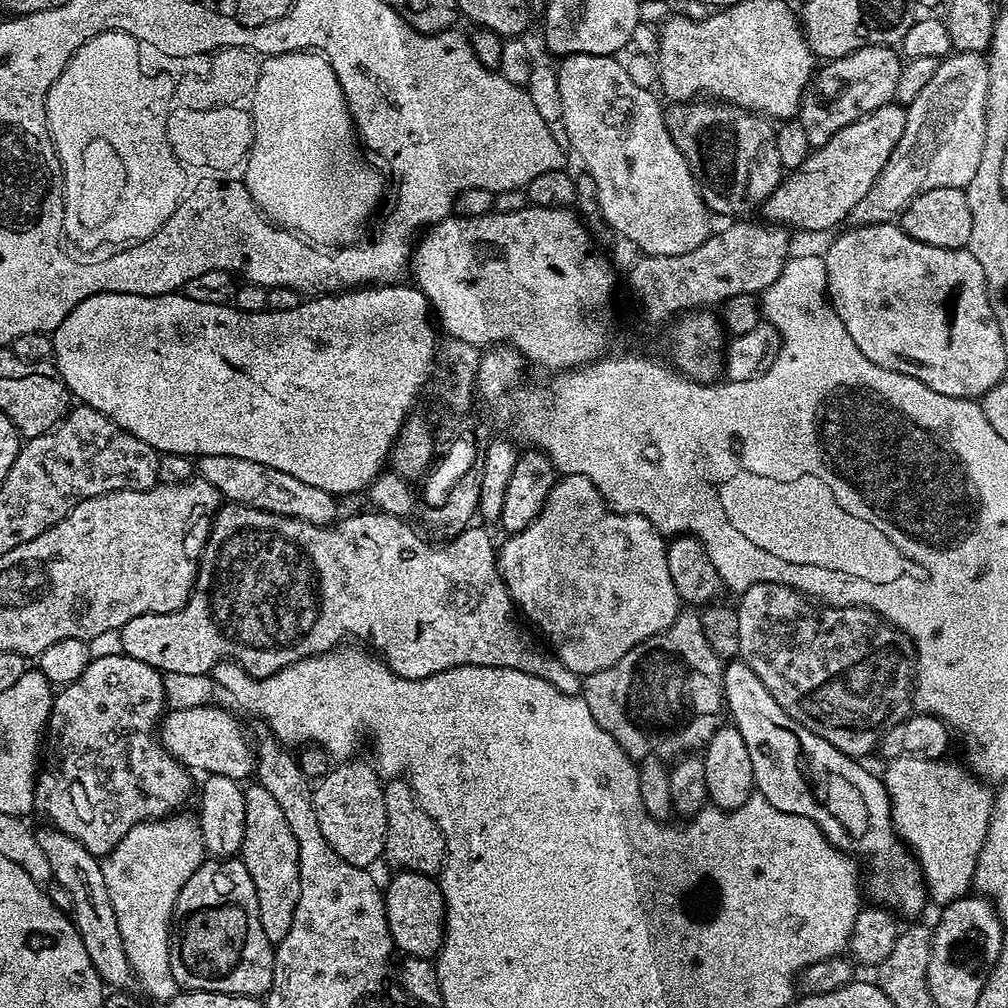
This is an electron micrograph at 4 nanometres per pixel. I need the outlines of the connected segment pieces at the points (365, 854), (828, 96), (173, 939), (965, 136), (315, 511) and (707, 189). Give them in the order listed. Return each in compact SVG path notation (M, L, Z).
M352 758L337 763L328 776L324 776L312 790L314 810L318 814L318 827L330 842L338 858L346 858L350 866L371 869L372 863L384 855L388 815L382 777L371 763Z
M875 44L874 46L862 46L862 50L854 50L842 58L827 61L823 67L821 72L819 69L813 75L812 81L808 83L803 96L800 97L798 113L802 130L806 130L806 142L810 142L813 150L826 146L826 142L830 142L830 138L834 138L834 134L838 134L838 130L850 126L850 122L854 122L864 113L878 110L896 100L896 87L898 86L898 74L902 67L902 56L895 47Z
M208 858L198 866L198 870L194 870L194 874L190 874L186 886L182 886L182 890L178 894L176 905L172 911L168 945L170 946L170 970L181 989L190 992L221 992L231 996L254 996L257 998L268 993L274 978L274 958L276 954L274 945L268 941L266 933L262 930L262 922L258 918L258 894L254 890L254 878L250 878L250 870L246 870L243 860L239 858Z
M977 52L953 53L941 61L934 76L926 82L914 102L907 105L906 127L894 151L887 159L882 171L874 180L874 185L865 197L849 212L849 225L887 224L895 221L908 208L909 202L920 192L942 188L967 187L982 154L985 142L985 106L989 94L989 68L987 59Z
M230 454L199 457L198 476L210 482L210 486L214 486L214 490L218 490L225 501L233 504L245 504L263 512L293 516L311 524L329 525L338 516L338 500L332 493L318 490L318 486L310 486L294 478L294 474L282 474L282 470L262 466L262 462L250 462L250 458L234 458Z
M676 102L671 105L672 109L670 107L667 109L666 119L670 138L674 146L678 146L682 158L686 158L709 213L717 217L718 215L732 216L728 218L743 217L751 208L759 209L782 179L776 145L776 128L769 117L758 112L747 112L745 108L723 102L700 103Z

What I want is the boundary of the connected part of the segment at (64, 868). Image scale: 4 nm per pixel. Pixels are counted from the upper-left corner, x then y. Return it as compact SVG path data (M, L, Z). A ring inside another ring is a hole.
M44 826L36 832L38 846L42 846L42 854L46 854L46 862L50 862L52 880L70 894L74 901L74 910L70 919L76 925L82 938L82 946L86 946L86 954L90 954L90 962L94 962L94 970L98 970L101 980L112 990L124 990L133 983L130 962L122 946L118 934L118 920L114 918L114 906L110 906L110 894L106 890L106 878L102 874L102 863L86 846L56 828Z

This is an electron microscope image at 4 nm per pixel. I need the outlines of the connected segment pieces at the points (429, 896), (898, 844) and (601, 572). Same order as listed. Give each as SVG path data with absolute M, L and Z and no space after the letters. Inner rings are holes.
M403 870L397 871L395 875L396 877L389 882L388 888L386 884L383 889L384 909L388 919L388 929L392 935L392 943L399 951L400 948L404 951L405 957L435 957L444 941L446 919L440 881L426 874Z
M735 658L729 659L724 664L724 702L726 705L727 715L730 717L731 723L738 730L738 734L742 734L742 742L746 742L746 750L750 750L750 766L754 766L754 785L755 791L766 798L766 802L770 802L770 806L778 806L778 810L782 810L786 814L798 814L802 818L810 818L810 822L814 822L822 830L822 834L829 842L840 849L841 852L848 853L853 858L861 858L860 856L872 856L869 862L868 880L866 876L866 892L873 896L877 905L883 906L893 913L899 914L901 917L912 916L908 918L916 918L920 911L924 908L924 900L926 904L926 888L922 883L922 873L920 870L920 862L912 855L911 851L906 847L903 840L898 838L898 833L892 822L892 798L884 789L884 781L879 775L876 776L868 768L863 768L859 759L842 754L842 750L838 750L834 746L830 746L830 742L826 742L822 738L818 738L818 734L814 734L810 730L806 730L806 726L802 726L798 722L794 722L794 718L790 718L790 714L786 714L786 710L782 710L782 706L778 706L778 702L774 702L774 698L770 694L770 690L766 690L766 686L762 686L762 678L758 678L758 674L754 674L754 670L750 670L750 666L745 660Z
M577 472L561 475L557 479L556 485L550 490L550 494L544 500L544 503L539 505L536 514L537 516L521 532L514 533L504 545L499 545L498 563L500 573L506 582L508 593L512 595L512 603L523 613L529 625L535 626L538 632L538 627L540 627L541 633L539 632L539 635L551 645L554 649L554 655L566 667L576 672L577 677L583 678L594 674L598 670L606 670L606 666L614 666L614 662L618 662L618 658L622 658L622 654L626 654L634 646L646 642L646 638L666 630L675 622L676 615L682 611L682 601L678 590L674 590L673 580L670 579L670 566L666 566L668 545L662 533L649 520L638 514L616 512L609 508L600 491L594 486L594 482L590 482L590 478L586 478Z

